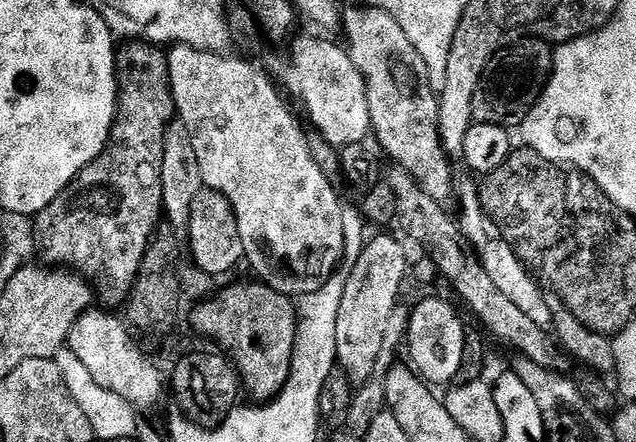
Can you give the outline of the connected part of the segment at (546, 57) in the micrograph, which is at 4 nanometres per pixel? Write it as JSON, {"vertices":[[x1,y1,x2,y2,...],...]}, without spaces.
{"vertices":[[523,38,521,42,513,42,505,46,499,54,494,54,492,60,484,68,480,84,476,86,476,96,472,99,472,116,474,122,480,124,496,124,507,128,521,127,522,121,532,112,534,105,546,90,550,82,550,73,554,70,554,50,551,43,541,38]]}

